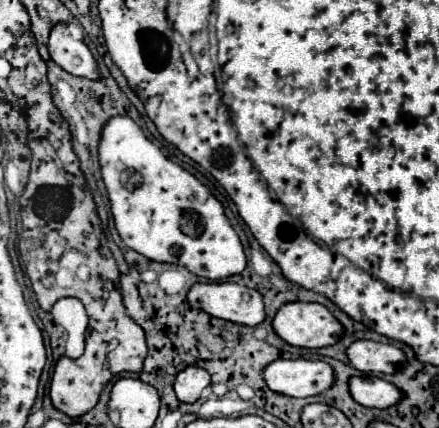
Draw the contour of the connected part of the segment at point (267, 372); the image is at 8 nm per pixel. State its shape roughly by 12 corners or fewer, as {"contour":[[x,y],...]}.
{"contour":[[274,360],[264,382],[282,396],[316,396],[332,386],[322,360]]}

